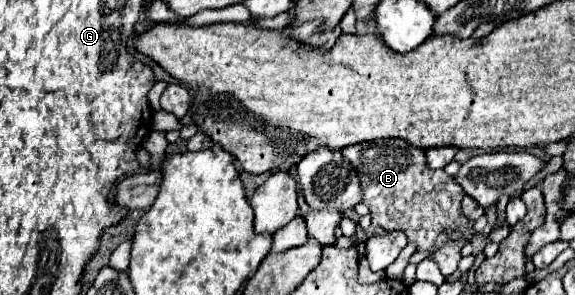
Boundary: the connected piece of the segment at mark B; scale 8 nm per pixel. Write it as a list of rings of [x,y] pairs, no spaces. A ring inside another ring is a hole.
[[[388,138],[388,140],[374,140],[366,144],[352,144],[342,150],[342,156],[356,168],[360,186],[364,192],[364,202],[372,210],[372,226],[380,226],[384,230],[402,230],[410,242],[418,244],[418,250],[430,250],[436,242],[440,232],[452,234],[456,228],[464,234],[464,240],[448,244],[438,250],[432,260],[440,266],[442,276],[452,276],[460,262],[460,248],[472,240],[472,220],[462,218],[460,200],[464,198],[462,188],[450,178],[444,170],[432,170],[426,164],[424,150],[410,146],[406,140]],[[444,190],[444,212],[426,212],[424,200],[432,192]]]

